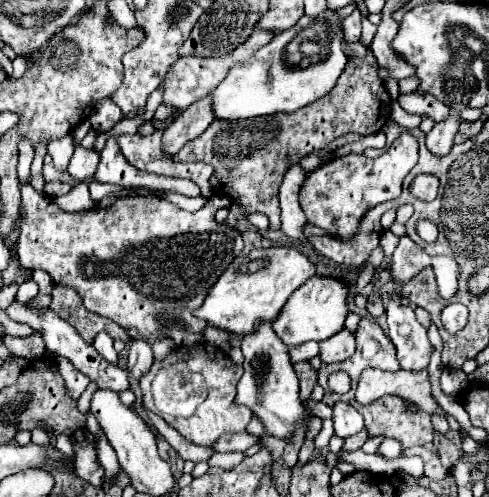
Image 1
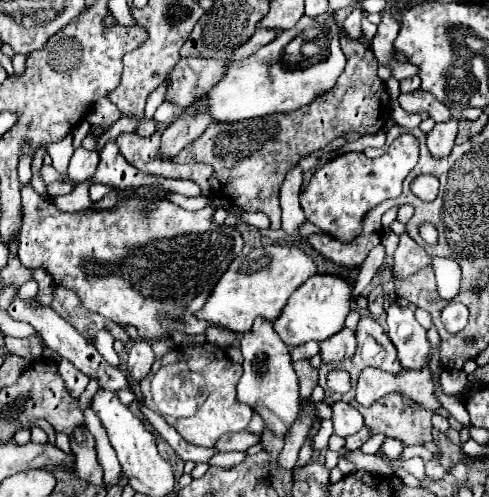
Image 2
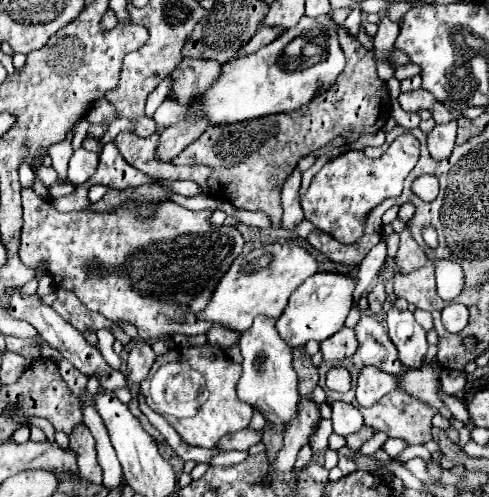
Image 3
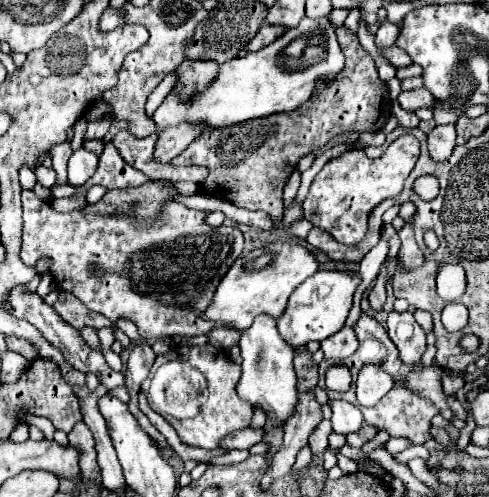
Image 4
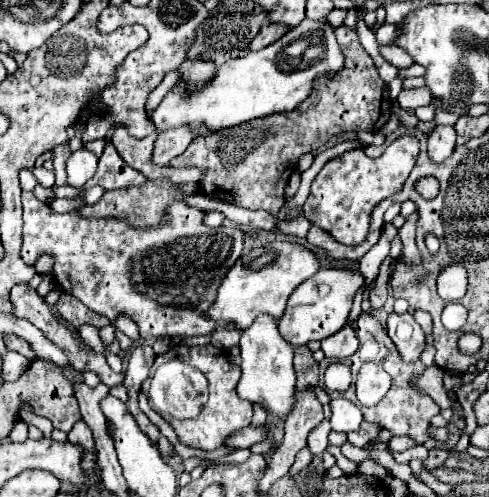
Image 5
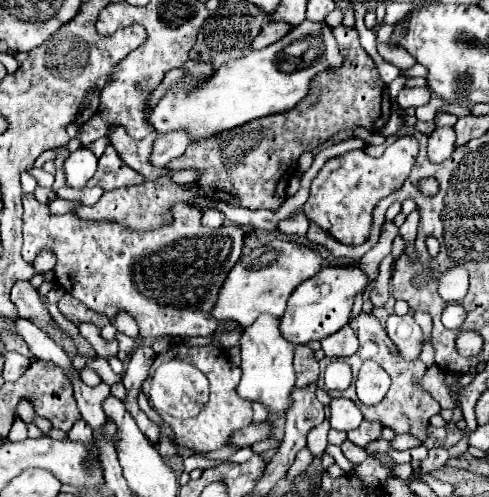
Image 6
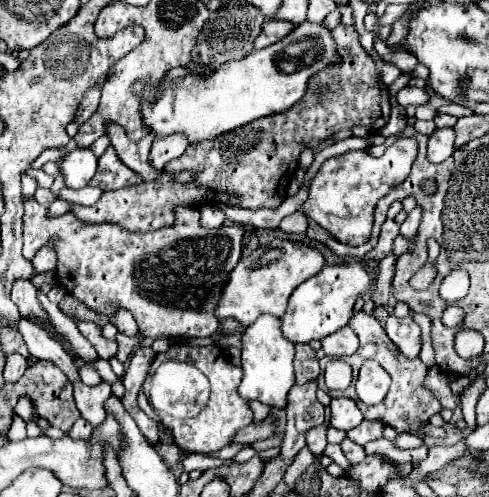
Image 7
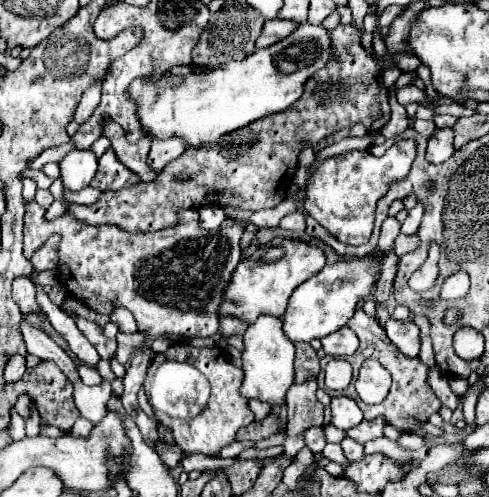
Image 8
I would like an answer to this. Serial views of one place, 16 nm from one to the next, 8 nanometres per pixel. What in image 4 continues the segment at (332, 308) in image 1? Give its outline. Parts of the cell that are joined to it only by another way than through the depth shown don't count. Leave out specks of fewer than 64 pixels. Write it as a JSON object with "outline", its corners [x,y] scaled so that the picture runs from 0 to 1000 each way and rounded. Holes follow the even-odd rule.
{"outline":[[[654,543],[646,555],[634,555],[589,604],[589,620],[564,648],[564,660],[573,676],[601,700],[622,696],[634,684],[667,684],[671,676],[687,672],[720,620],[720,592],[728,575],[736,571],[732,555],[720,555],[716,547],[687,547],[687,543]]]}

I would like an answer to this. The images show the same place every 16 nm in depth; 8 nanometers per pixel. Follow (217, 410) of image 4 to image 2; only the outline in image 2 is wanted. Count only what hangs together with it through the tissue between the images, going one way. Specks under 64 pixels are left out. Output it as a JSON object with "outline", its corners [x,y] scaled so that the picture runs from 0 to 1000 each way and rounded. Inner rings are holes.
{"outline":[[[434,692],[376,700],[372,712],[380,724],[389,724],[389,740],[417,757],[421,777],[425,777],[425,813],[413,813],[393,841],[380,841],[380,845],[376,841],[339,841],[339,849],[348,857],[356,857],[360,869],[389,893],[438,901],[442,885],[454,873],[499,865],[515,841],[515,829],[507,829],[507,817],[483,813],[483,773],[495,757],[495,736],[479,732],[454,700],[442,700]]]}

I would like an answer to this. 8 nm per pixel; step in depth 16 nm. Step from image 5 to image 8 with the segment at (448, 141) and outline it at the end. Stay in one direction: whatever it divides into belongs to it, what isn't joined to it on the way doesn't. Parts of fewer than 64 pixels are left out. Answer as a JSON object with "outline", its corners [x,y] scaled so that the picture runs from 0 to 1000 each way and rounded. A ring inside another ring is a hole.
{"outline":[[[900,258],[900,262],[892,262],[879,274],[879,282],[875,282],[875,306],[871,306],[875,326],[900,330],[900,326],[916,322],[928,310],[924,286],[928,286],[924,258]]]}

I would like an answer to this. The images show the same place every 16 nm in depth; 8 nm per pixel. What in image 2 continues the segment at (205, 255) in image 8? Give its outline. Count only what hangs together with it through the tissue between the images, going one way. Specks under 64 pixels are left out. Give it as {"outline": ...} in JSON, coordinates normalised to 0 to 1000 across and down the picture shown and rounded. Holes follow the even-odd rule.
{"outline":[[[45,374],[49,447],[37,479],[37,519],[53,539],[90,539],[106,555],[110,571],[155,584],[180,624],[200,628],[245,656],[274,656],[294,684],[327,680],[344,664],[417,672],[429,652],[405,644],[397,628],[417,616],[434,571],[442,571],[446,555],[458,551],[458,539],[466,539],[466,531],[495,507],[491,467],[474,455],[446,455],[434,443],[442,419],[470,410],[470,402],[434,402],[438,414],[421,414],[405,427],[384,427],[352,406],[319,398],[254,398],[225,423],[172,423],[139,431],[123,427],[106,398],[74,390],[65,374]]]}

